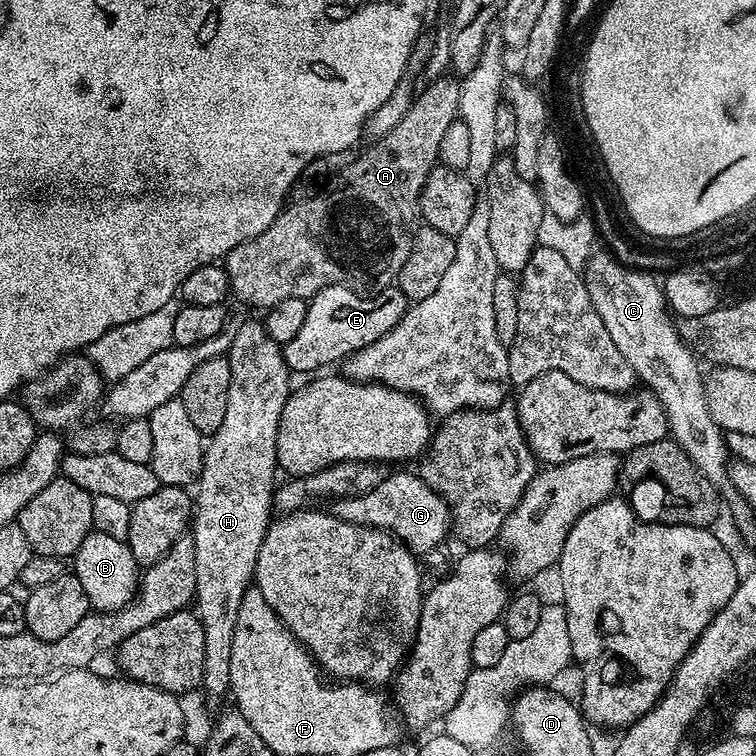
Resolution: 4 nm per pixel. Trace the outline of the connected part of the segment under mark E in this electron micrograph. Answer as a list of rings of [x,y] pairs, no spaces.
[[[342,286],[324,288],[308,300],[306,322],[302,322],[302,327],[290,343],[283,345],[284,361],[293,373],[315,373],[327,369],[324,368],[327,364],[335,360],[343,362],[353,352],[378,342],[378,338],[392,331],[409,307],[410,301],[402,294],[399,286],[389,286],[371,294],[361,294]]]

